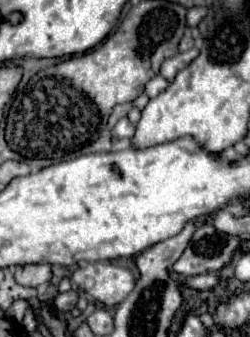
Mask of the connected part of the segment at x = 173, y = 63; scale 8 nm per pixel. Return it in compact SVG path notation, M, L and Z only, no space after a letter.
M194 47L194 49L186 51L186 53L178 53L178 55L174 55L174 57L168 57L168 59L162 63L162 67L160 67L160 75L162 75L164 79L172 81L174 75L176 75L182 67L186 67L196 55L198 55L198 49Z

